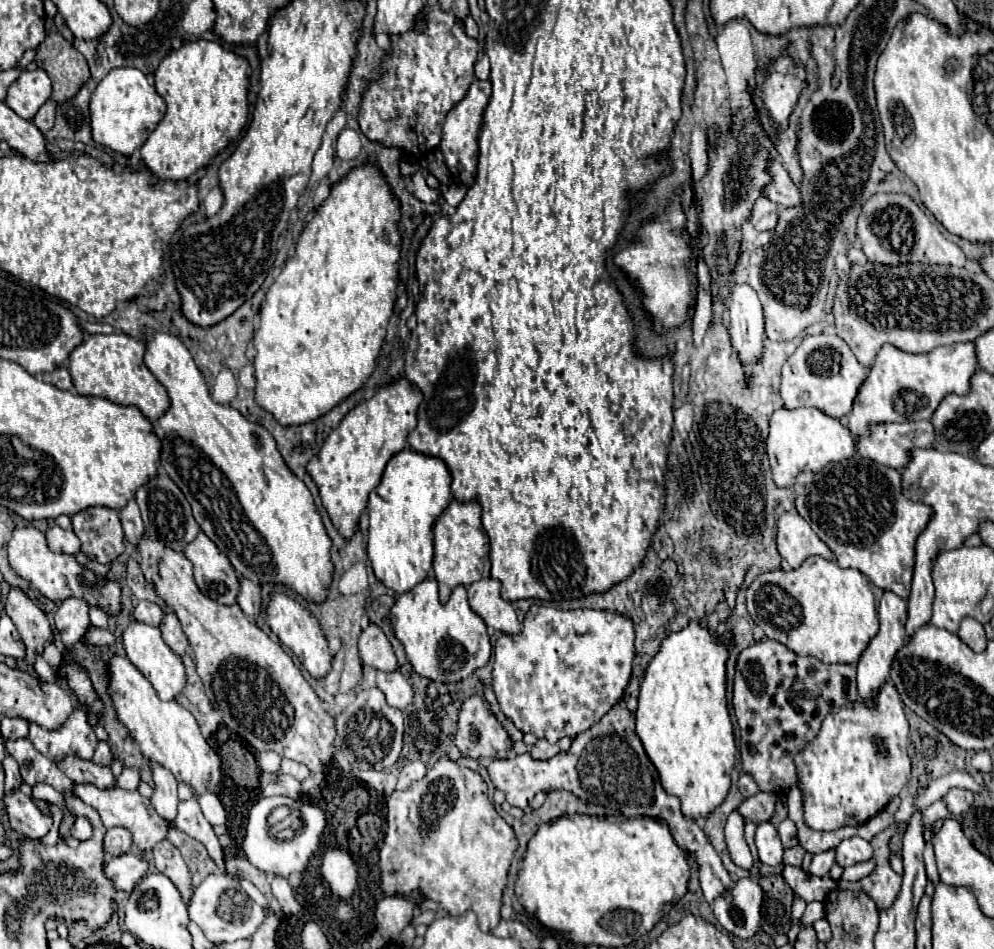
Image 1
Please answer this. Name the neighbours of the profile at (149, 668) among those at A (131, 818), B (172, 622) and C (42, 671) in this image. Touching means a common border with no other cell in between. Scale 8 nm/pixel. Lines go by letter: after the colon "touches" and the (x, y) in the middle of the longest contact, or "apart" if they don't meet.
A: apart
B: touches (168, 645)
C: apart

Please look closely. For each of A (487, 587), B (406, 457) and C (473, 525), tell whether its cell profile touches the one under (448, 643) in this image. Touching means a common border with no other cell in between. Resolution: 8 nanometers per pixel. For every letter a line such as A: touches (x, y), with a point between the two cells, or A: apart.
A: touches (474, 610)
B: touches (414, 586)
C: touches (450, 594)

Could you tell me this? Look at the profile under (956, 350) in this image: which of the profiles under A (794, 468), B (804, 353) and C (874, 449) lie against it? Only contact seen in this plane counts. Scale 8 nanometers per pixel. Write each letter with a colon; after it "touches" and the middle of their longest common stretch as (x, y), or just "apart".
A: touches (851, 431)
B: touches (857, 393)
C: touches (892, 422)

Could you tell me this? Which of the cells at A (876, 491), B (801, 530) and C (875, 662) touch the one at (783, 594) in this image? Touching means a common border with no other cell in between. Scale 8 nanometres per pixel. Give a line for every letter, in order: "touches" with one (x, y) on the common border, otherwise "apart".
A: touches (858, 571)
B: touches (814, 555)
C: touches (876, 632)

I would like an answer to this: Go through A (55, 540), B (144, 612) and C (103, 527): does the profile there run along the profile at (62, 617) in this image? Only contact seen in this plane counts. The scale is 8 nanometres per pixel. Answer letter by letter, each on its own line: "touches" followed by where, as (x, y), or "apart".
A: apart
B: apart
C: apart

